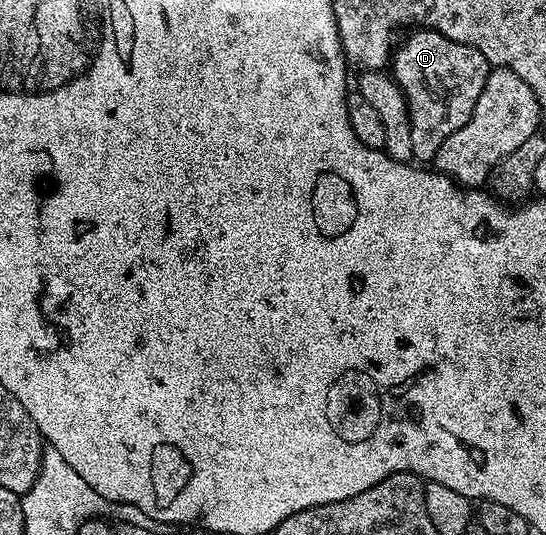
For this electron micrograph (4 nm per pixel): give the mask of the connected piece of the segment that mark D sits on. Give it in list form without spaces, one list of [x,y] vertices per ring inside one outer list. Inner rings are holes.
[[[415,27],[407,35],[404,41],[402,38],[398,42],[389,69],[409,107],[413,158],[419,163],[431,163],[437,151],[441,151],[441,143],[445,143],[453,131],[461,131],[461,127],[471,121],[473,107],[477,107],[477,99],[481,99],[485,87],[489,66],[481,51],[457,43],[436,29]]]

